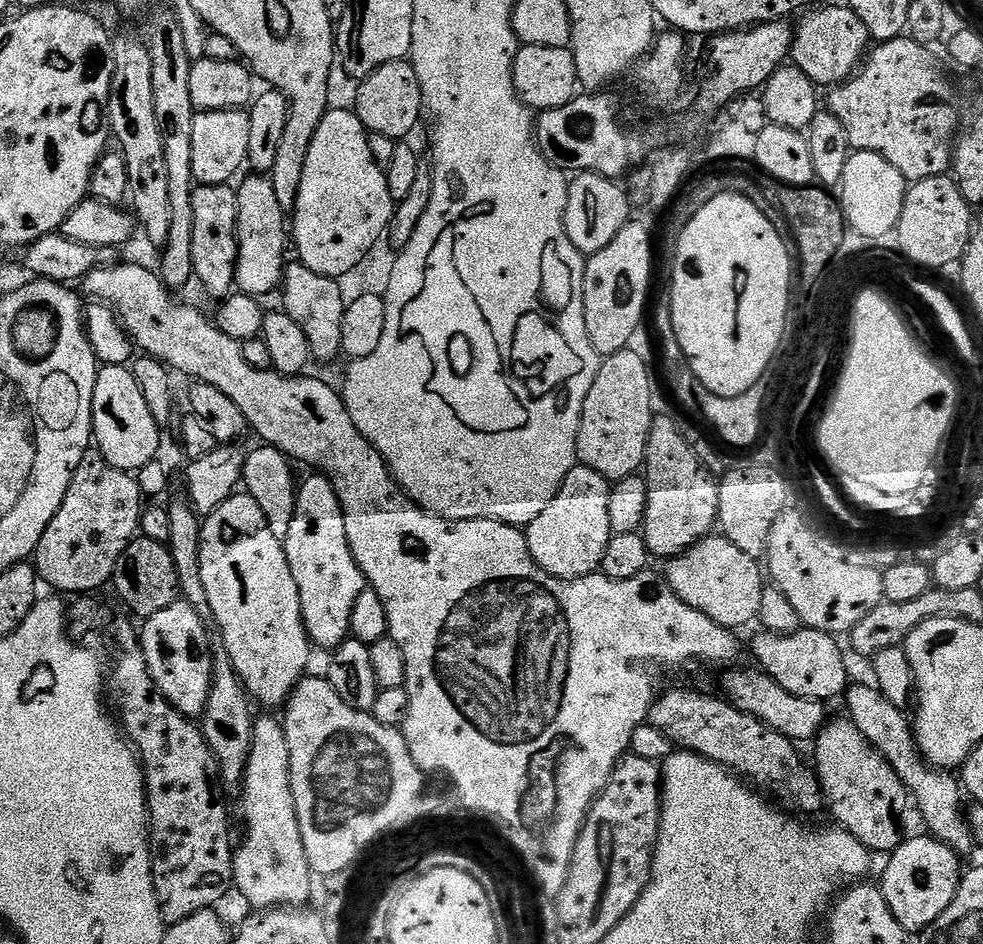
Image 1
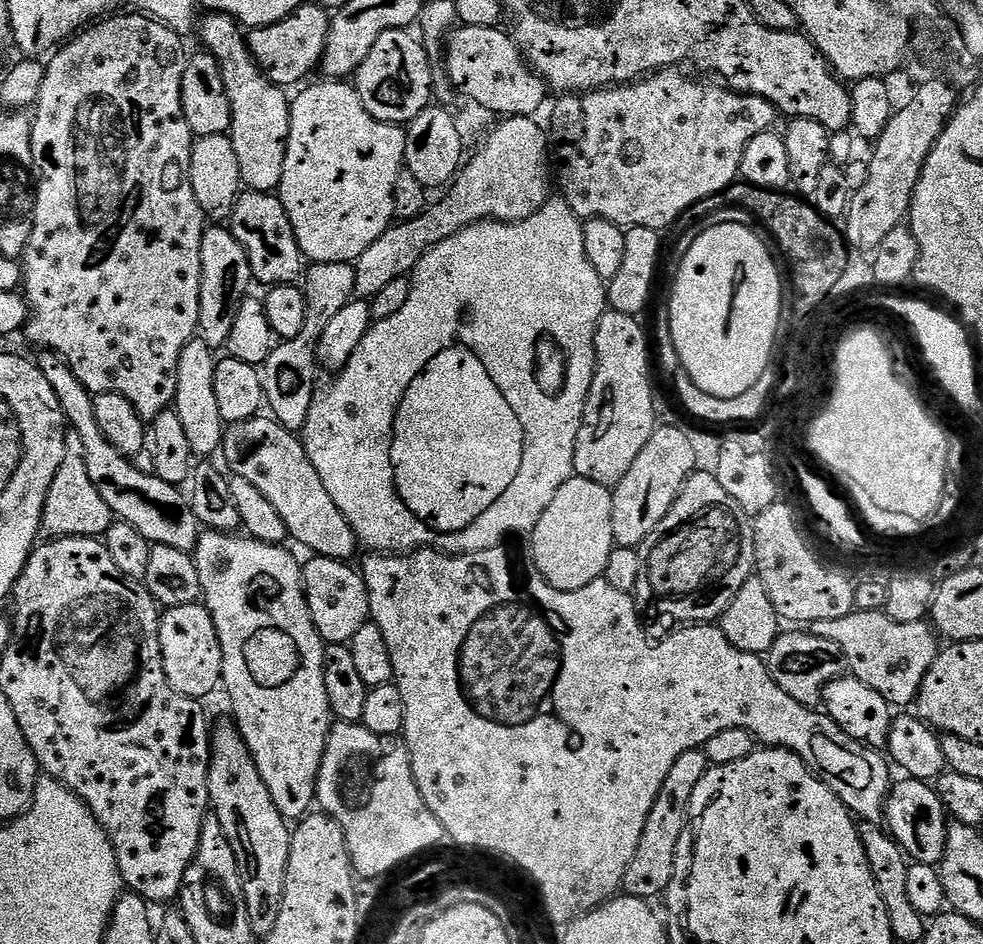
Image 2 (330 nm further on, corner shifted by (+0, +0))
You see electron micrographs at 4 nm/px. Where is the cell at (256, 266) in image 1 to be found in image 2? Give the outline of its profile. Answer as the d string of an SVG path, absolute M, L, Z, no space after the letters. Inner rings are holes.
M208 14L199 21L198 33L203 47L216 59L222 70L222 82L226 82L226 98L230 98L230 114L232 115L231 138L234 142L234 154L238 154L238 170L241 185L249 192L275 193L282 182L282 170L286 166L286 146L290 138L290 118L292 106L290 96L279 84L270 82L266 74L254 62L248 49L248 42L241 25L230 16Z

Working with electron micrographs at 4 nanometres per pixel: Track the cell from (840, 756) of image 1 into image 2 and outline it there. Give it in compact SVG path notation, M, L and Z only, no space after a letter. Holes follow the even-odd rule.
M900 778L897 784L895 781L888 793L888 801L884 803L884 820L887 831L915 863L939 866L944 861L950 817L931 783L911 778Z

